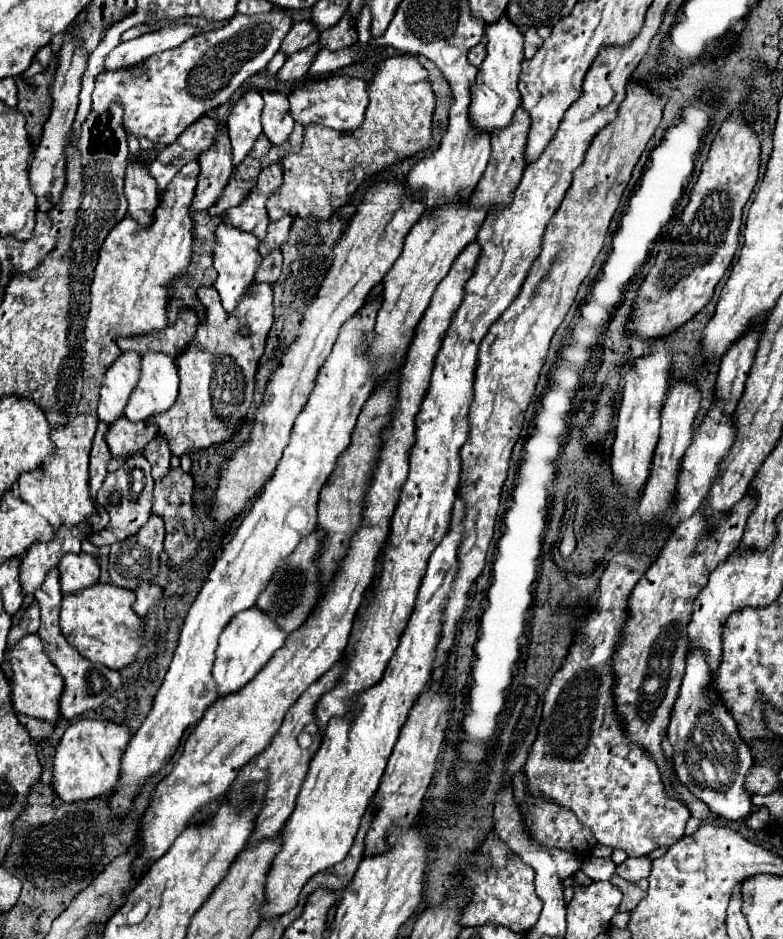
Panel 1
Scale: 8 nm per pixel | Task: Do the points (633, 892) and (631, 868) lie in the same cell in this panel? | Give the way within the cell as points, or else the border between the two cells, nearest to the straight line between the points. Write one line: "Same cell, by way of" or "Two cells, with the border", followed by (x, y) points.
Two cells, with the border (618, 873), (622, 877), (622, 879), (625, 879), (626, 881), (638, 882), (642, 879), (647, 879)

